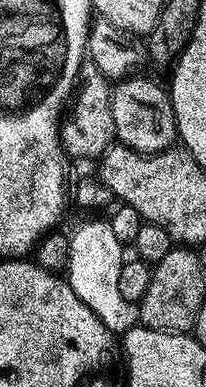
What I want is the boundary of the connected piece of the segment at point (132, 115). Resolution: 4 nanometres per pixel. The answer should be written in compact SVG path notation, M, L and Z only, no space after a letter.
M144 74L130 75L112 84L111 117L115 117L116 142L144 155L167 151L178 142L177 122L169 92L153 79L144 79Z

